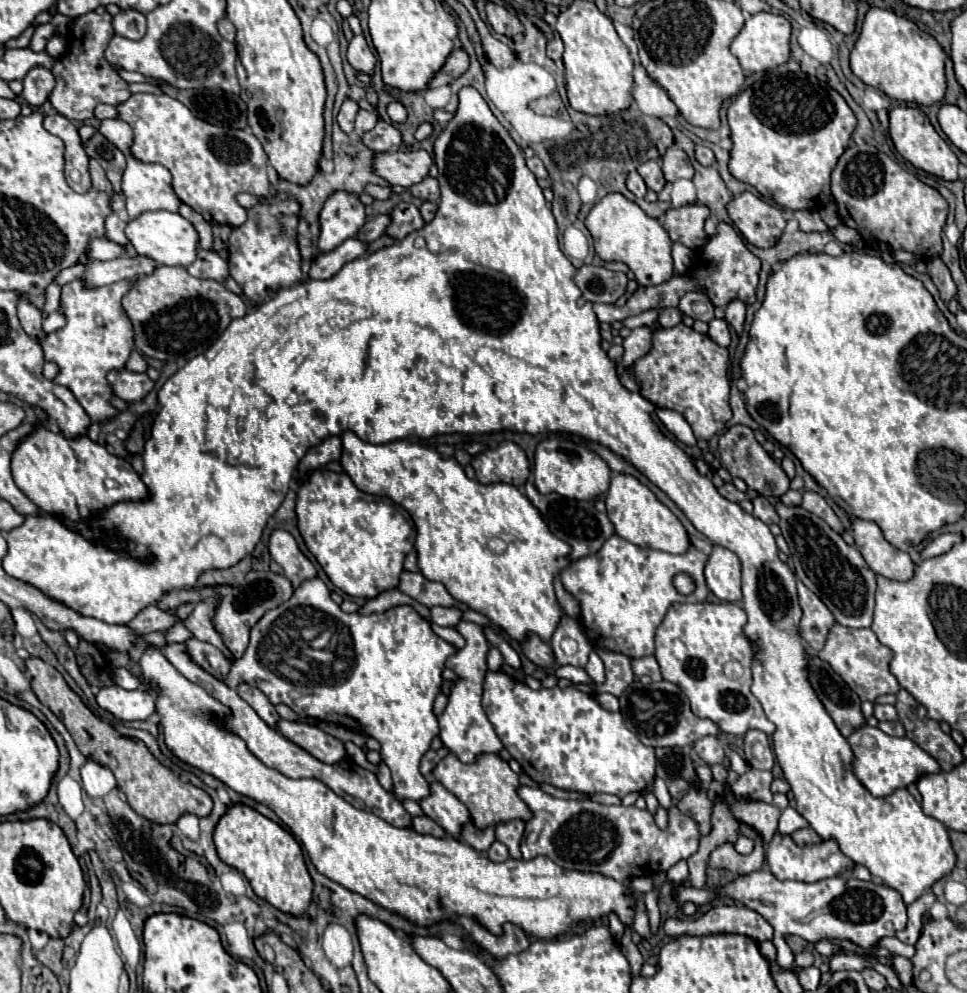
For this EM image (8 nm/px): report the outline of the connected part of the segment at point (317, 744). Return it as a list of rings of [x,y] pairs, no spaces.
[[[280,720],[278,732],[284,738],[288,738],[290,742],[304,748],[308,754],[312,754],[320,762],[334,764],[334,762],[340,762],[342,758],[346,758],[344,744],[314,724],[298,724],[298,722]]]

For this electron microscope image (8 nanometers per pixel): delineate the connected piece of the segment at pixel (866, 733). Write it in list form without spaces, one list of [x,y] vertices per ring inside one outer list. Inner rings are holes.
[[[864,724],[848,738],[852,750],[854,750],[854,772],[858,780],[868,788],[868,792],[876,798],[884,798],[894,794],[898,788],[906,788],[914,784],[922,774],[938,774],[940,766],[938,762],[924,752],[918,744],[914,744],[910,738],[896,738],[888,736],[878,728],[872,728]]]

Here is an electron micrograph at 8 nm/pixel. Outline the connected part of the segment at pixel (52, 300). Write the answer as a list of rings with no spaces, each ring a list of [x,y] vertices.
[[[52,282],[52,284],[46,288],[46,304],[44,304],[44,308],[42,308],[44,318],[58,308],[58,298],[60,298],[60,284],[58,284],[58,282]]]

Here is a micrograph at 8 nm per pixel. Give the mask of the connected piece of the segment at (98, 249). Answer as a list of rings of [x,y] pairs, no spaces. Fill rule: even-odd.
[[[96,240],[88,244],[88,258],[92,260],[114,260],[120,256],[126,256],[130,250],[130,242],[126,246],[118,246],[116,242],[108,242],[106,246],[96,246]]]

